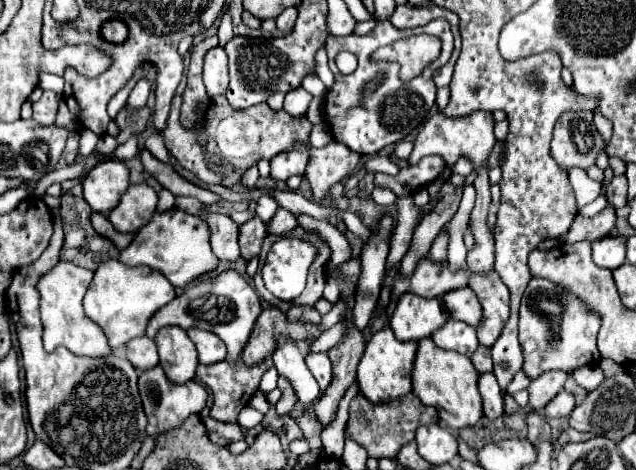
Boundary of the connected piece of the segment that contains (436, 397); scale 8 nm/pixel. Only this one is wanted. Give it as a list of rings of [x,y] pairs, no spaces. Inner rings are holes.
[[[419,340],[415,366],[413,366],[413,394],[425,404],[439,408],[439,418],[457,432],[465,426],[475,426],[479,416],[483,416],[481,396],[477,390],[477,372],[473,362],[457,352],[441,350],[435,346],[433,340]]]

